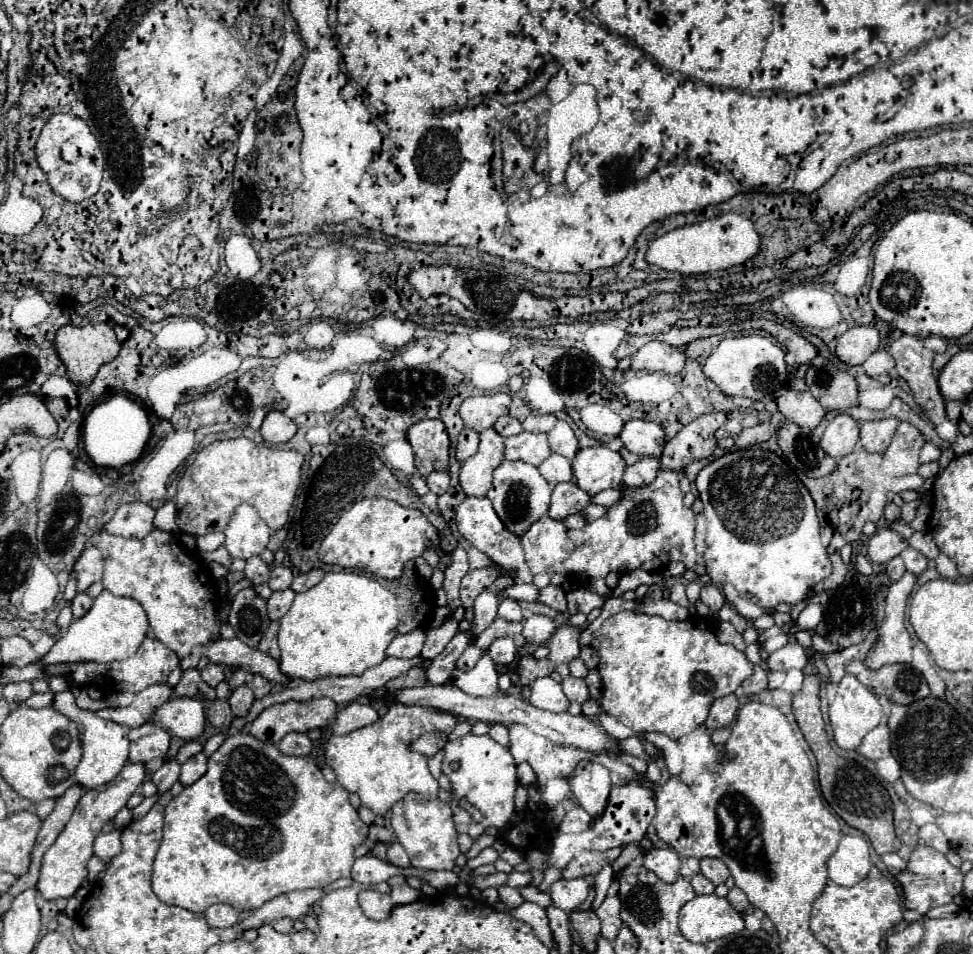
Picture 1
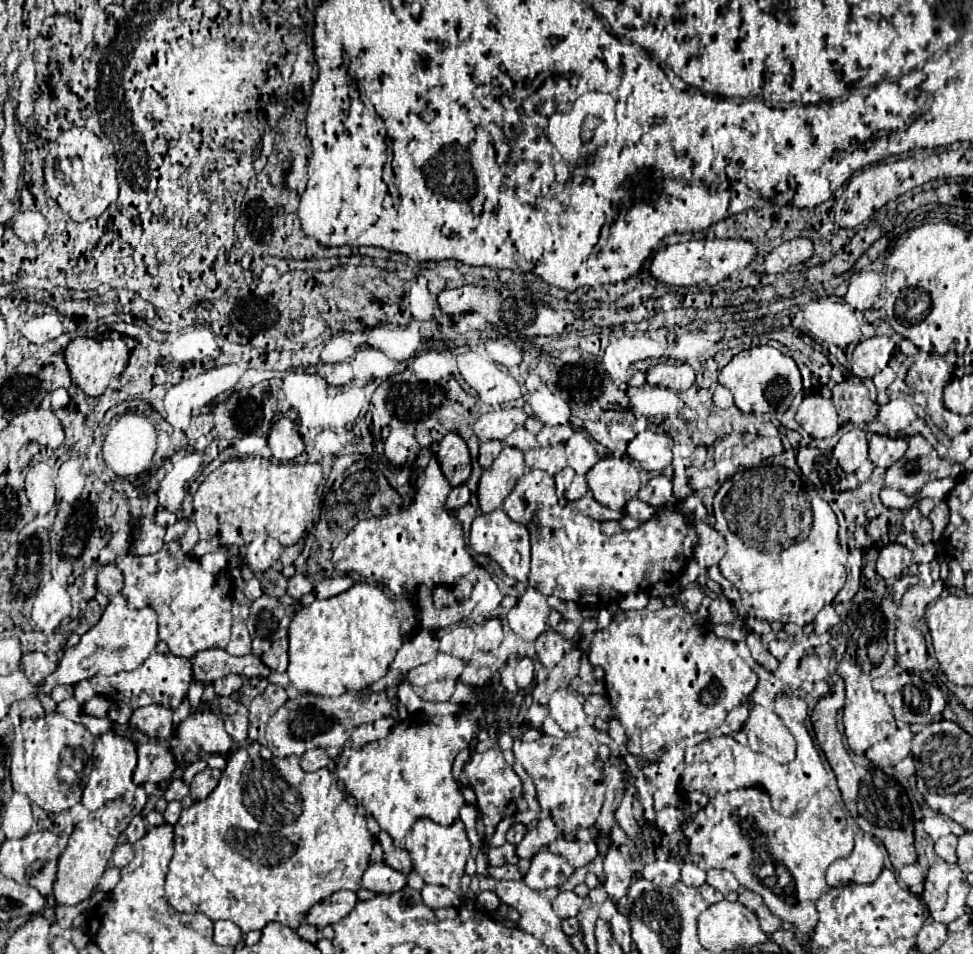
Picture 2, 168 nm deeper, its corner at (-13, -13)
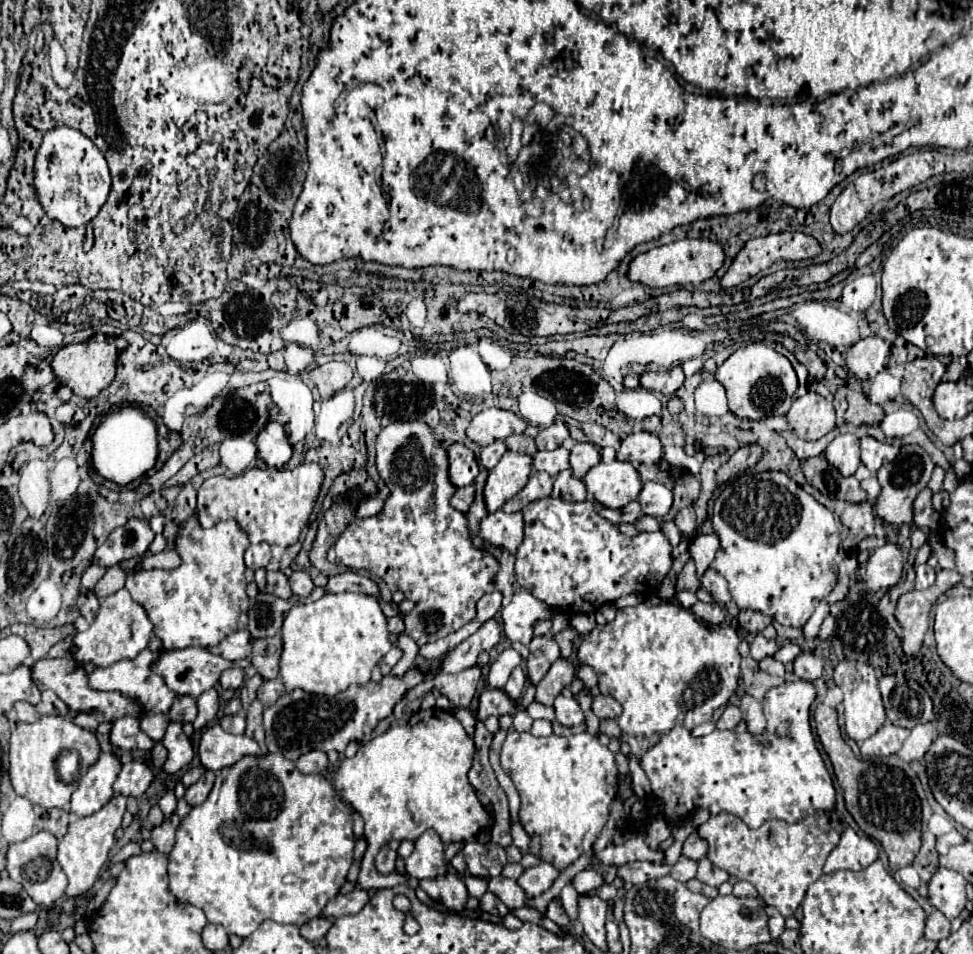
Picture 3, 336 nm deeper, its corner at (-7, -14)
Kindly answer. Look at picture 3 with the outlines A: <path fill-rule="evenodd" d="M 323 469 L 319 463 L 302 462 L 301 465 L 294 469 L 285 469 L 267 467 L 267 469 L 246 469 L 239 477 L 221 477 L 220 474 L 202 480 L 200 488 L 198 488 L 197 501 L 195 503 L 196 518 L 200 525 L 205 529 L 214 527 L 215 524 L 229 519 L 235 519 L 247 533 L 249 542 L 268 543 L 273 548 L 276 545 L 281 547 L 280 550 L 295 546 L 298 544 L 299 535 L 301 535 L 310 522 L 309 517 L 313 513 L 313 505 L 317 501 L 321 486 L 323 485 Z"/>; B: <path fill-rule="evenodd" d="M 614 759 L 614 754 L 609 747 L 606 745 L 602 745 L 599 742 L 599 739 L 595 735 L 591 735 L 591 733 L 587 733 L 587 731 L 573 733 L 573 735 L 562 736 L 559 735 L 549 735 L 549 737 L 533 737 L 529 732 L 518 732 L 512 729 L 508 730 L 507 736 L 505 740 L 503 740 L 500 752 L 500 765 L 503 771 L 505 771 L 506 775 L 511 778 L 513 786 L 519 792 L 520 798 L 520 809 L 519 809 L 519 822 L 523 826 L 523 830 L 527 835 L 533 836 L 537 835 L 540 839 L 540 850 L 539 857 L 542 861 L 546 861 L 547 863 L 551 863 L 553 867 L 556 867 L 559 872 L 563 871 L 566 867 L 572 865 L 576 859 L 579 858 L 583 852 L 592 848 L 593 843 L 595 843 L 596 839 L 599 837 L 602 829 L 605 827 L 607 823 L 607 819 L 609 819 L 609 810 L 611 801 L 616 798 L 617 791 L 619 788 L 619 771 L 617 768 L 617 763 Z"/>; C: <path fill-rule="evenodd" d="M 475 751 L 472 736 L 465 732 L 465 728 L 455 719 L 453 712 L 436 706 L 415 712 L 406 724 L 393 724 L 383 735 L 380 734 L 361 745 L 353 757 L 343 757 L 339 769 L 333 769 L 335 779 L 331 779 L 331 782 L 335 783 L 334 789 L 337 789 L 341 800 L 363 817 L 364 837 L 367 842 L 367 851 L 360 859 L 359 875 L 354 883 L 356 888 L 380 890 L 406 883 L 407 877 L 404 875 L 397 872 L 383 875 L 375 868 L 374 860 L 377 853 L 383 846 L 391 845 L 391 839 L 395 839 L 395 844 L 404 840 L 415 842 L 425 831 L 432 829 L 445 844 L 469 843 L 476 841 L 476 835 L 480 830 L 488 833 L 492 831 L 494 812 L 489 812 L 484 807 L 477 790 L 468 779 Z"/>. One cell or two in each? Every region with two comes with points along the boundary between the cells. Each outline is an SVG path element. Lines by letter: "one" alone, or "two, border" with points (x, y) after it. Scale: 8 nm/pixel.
A: one
B: one
C: one

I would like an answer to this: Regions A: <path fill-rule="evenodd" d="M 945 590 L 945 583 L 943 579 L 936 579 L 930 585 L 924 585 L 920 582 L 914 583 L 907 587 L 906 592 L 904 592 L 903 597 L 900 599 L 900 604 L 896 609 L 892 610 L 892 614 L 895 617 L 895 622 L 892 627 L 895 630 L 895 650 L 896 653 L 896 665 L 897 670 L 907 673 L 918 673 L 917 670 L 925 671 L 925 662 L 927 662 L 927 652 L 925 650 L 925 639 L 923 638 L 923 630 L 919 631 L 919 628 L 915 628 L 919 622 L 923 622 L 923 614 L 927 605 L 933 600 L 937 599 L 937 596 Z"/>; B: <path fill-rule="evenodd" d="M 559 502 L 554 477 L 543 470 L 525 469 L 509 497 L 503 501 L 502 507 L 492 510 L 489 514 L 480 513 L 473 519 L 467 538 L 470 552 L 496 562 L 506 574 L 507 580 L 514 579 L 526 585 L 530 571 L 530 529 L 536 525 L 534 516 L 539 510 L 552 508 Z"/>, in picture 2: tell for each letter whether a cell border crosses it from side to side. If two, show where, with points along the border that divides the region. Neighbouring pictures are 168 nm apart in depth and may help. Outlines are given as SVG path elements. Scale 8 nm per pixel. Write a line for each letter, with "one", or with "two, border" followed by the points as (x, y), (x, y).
A: one
B: two, border (502, 507), (510, 517), (520, 521), (529, 529)

